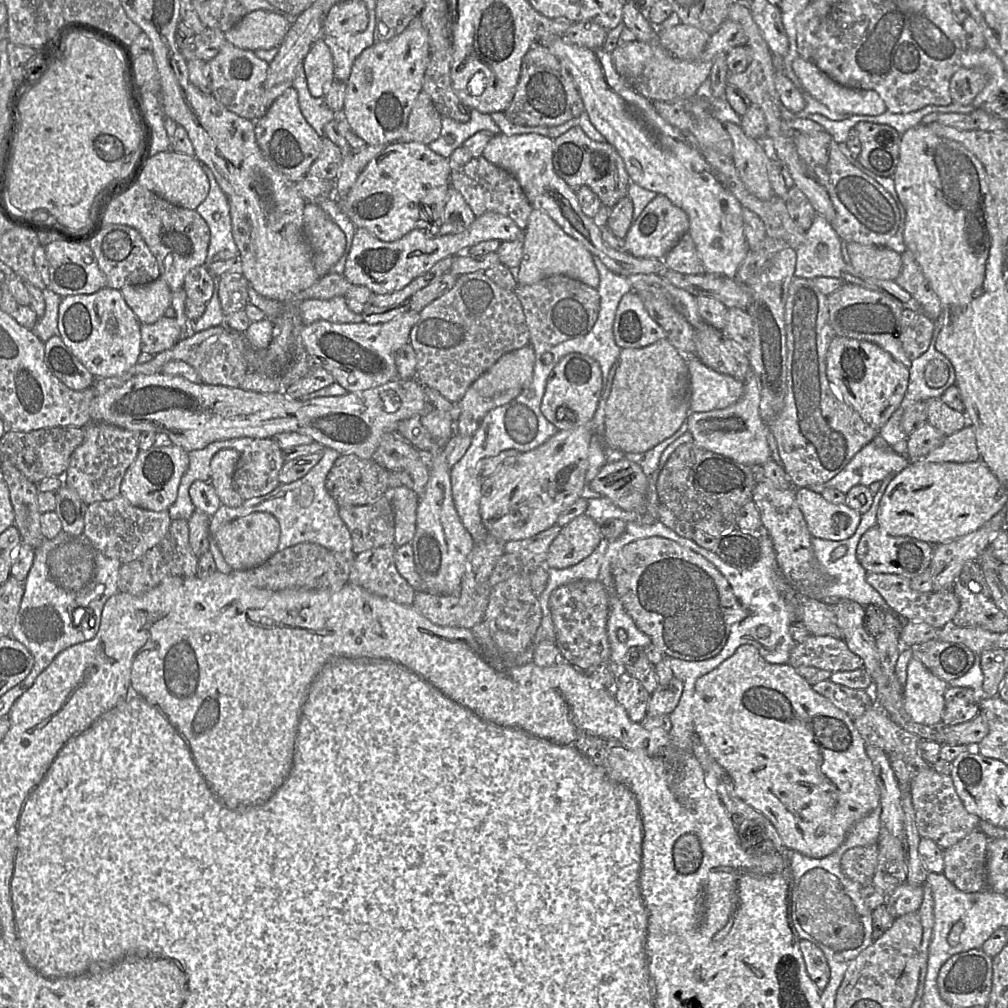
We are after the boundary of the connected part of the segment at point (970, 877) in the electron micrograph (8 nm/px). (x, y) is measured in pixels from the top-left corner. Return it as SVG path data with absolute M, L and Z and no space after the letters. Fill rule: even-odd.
M975 830L944 850L943 874L959 890L975 893L988 889L988 841L984 832Z

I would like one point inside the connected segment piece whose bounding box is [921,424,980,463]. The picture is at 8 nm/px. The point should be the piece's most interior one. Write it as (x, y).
(960, 447)

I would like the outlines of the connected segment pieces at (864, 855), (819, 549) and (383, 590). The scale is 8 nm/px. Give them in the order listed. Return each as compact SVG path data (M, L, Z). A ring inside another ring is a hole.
M878 843L848 849L841 858L843 874L862 886L872 884L878 863Z
M888 475L882 482L880 489L874 494L873 503L871 508L861 515L860 523L856 532L848 539L841 541L831 541L812 537L811 544L814 556L822 567L822 571L826 576L824 586L819 590L819 600L827 604L833 604L838 600L850 600L860 604L866 608L868 605L876 605L883 609L889 609L881 597L881 595L866 581L867 572L858 562L856 557L856 549L862 535L866 533L871 527L876 525L877 510L879 502L888 486L895 475ZM840 546L845 546L847 551L844 556L837 560L830 561L831 554Z
M393 543L356 555L349 581L374 595L411 606L416 590L398 572L396 550Z

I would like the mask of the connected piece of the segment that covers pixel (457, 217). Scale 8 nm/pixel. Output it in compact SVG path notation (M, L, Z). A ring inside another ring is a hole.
M449 188L441 217L425 229L428 238L465 231L474 221L475 215L463 196L454 188Z

